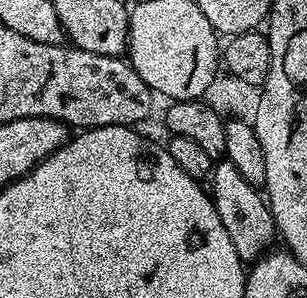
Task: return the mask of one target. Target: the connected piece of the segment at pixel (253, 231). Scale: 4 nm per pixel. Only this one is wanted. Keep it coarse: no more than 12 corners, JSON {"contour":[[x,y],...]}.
{"contour":[[215,162],[208,194],[244,261],[276,239],[263,192]]}

